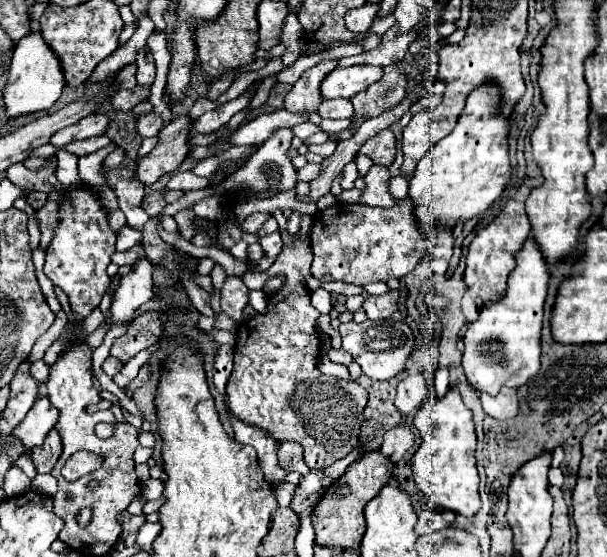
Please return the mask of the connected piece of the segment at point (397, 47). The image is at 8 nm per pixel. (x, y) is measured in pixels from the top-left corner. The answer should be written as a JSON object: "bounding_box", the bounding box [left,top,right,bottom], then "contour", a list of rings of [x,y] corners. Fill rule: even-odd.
{"bounding_box":[339,27,415,67],"contour":[[[391,27],[383,37],[381,37],[381,43],[379,47],[371,49],[371,51],[365,51],[357,57],[343,57],[339,59],[339,65],[341,67],[349,67],[349,65],[379,65],[379,67],[387,67],[387,65],[393,65],[395,61],[403,59],[405,53],[407,53],[407,47],[409,43],[415,39],[415,31],[411,33],[405,33],[405,35],[397,35],[395,31],[397,27]]]}

